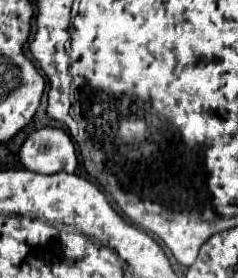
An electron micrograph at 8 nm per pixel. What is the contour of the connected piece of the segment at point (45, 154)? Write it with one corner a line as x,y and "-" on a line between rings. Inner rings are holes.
44,127
44,129
30,133
20,149
20,159
26,169
36,171
36,173
44,173
44,175
52,175
52,173
60,173
60,171
74,173
74,169
78,165
74,143
60,127

